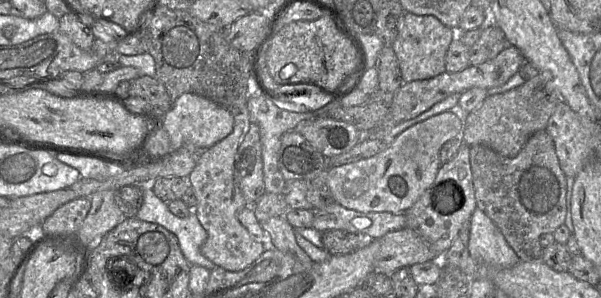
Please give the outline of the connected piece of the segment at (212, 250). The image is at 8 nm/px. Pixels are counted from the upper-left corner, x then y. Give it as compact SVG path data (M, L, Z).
M248 105L241 108L233 122L233 130L227 137L199 152L196 165L187 180L198 200L197 218L207 233L206 241L200 247L201 254L216 267L238 272L252 264L270 246L254 239L238 220L239 211L251 207L235 181L236 154L251 123Z

